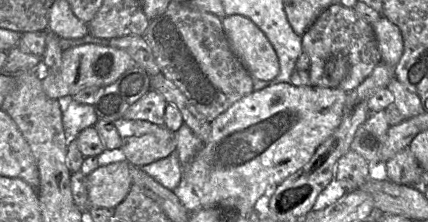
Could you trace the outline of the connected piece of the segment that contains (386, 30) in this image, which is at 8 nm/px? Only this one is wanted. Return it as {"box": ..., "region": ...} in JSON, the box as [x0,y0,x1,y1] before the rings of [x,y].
{"box":[372,16,403,68],"region":[[[385,16],[372,24],[381,62],[395,68],[403,54],[403,38],[400,29]]]}

